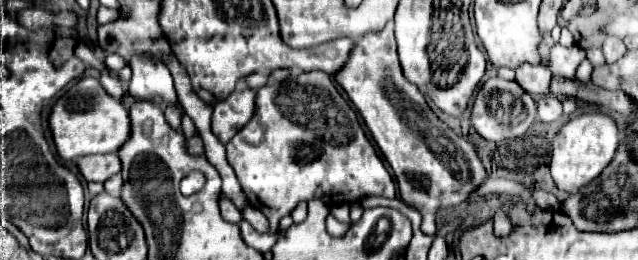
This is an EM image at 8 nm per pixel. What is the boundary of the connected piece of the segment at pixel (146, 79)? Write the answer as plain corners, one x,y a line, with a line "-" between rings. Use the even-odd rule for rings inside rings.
146,53
134,55
128,65
132,69
132,81
128,93
134,99
160,97
164,105
178,101
172,85
172,75
168,67
162,61
158,61
158,57
146,57

